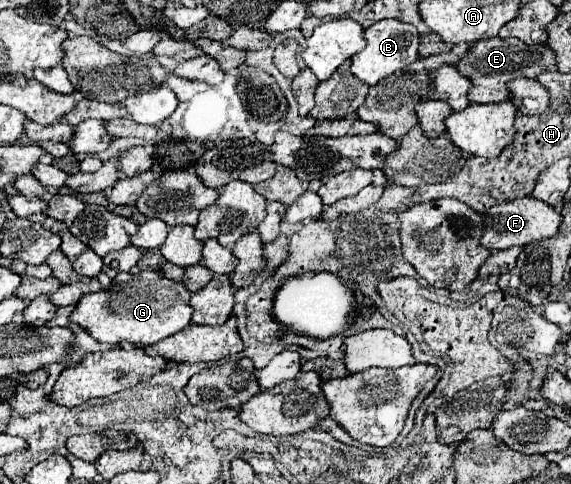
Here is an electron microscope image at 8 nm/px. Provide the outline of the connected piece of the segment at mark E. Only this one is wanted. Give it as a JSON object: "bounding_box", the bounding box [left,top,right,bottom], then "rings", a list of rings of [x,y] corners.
{"bounding_box":[455,39,555,103],"rings":[[[481,39],[475,41],[465,57],[457,61],[455,69],[473,81],[473,89],[469,91],[471,103],[503,103],[509,99],[507,83],[517,77],[529,77],[535,79],[543,71],[555,71],[555,59],[553,51],[547,45],[521,45],[517,39]]]}

